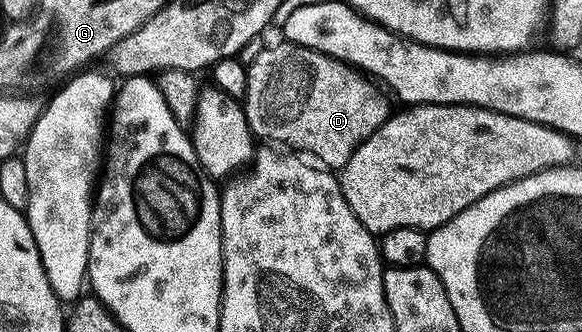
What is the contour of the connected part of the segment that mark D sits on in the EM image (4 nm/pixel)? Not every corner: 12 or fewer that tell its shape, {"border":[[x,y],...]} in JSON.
{"border":[[286,40],[247,70],[264,143],[342,171],[393,117],[356,67]]}

